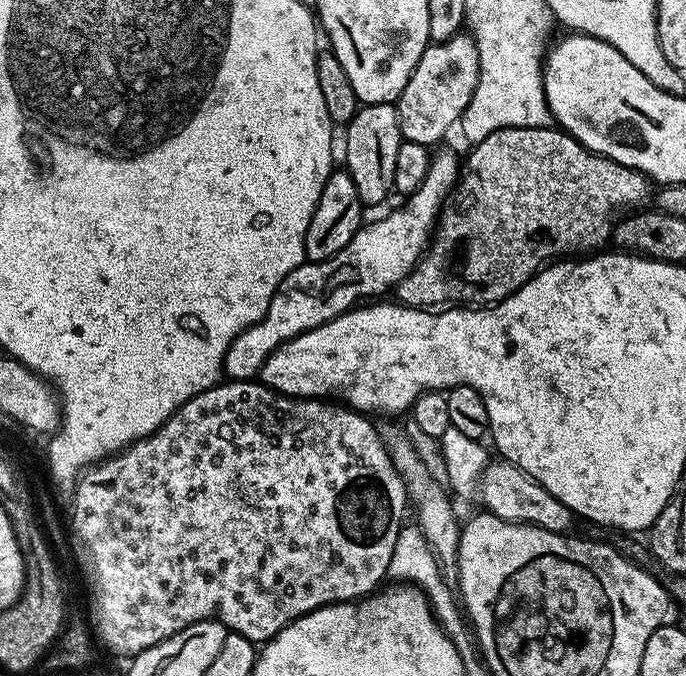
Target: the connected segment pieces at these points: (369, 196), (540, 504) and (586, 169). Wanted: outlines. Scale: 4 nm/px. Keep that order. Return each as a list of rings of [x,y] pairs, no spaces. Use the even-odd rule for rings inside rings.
[[[395,103],[365,104],[357,107],[356,117],[346,126],[348,137],[344,140],[344,160],[354,187],[358,190],[360,203],[365,206],[380,204],[388,195],[393,195],[394,161],[398,146],[402,143]]]
[[[507,458],[493,459],[480,475],[478,500],[483,507],[498,518],[515,524],[534,524],[542,530],[567,533],[574,521],[574,514],[550,490],[546,490],[531,474],[521,470],[517,464],[511,464]]]
[[[556,126],[547,128],[503,128],[494,130],[482,142],[471,145],[468,160],[463,161],[460,178],[456,187],[452,189],[434,229],[434,235],[420,260],[412,267],[412,272],[402,278],[402,282],[396,285],[394,296],[399,303],[407,308],[422,308],[425,310],[440,310],[445,306],[491,306],[498,300],[505,300],[510,294],[514,294],[527,280],[535,276],[541,268],[561,259],[571,257],[573,254],[592,254],[603,249],[609,243],[614,225],[618,217],[625,210],[635,209],[644,199],[649,199],[650,181],[647,176],[636,172],[633,168],[622,166],[605,156],[599,156],[588,148],[583,148],[577,140],[568,132]]]

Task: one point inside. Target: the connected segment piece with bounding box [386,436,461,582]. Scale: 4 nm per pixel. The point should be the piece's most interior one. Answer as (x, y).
(435, 517)

